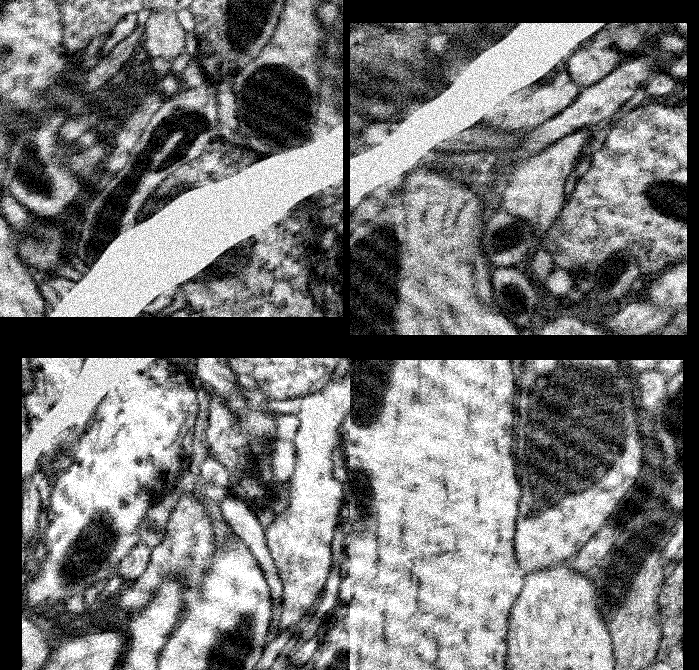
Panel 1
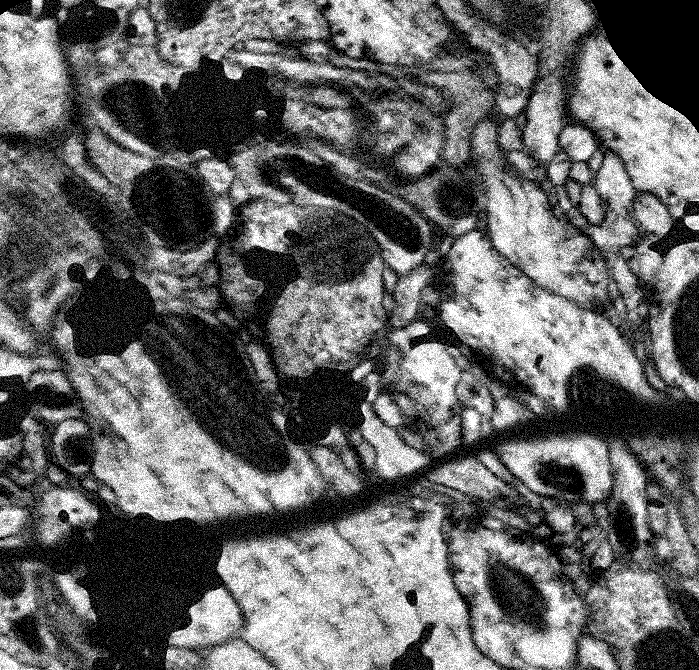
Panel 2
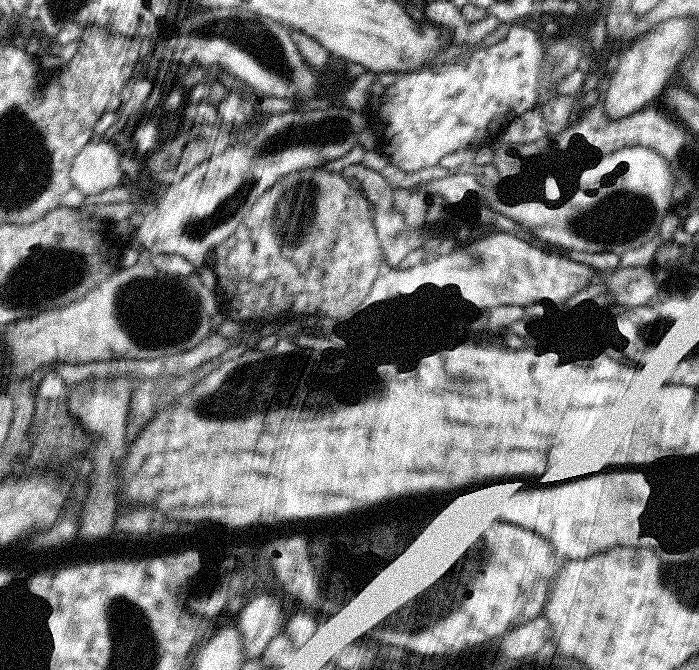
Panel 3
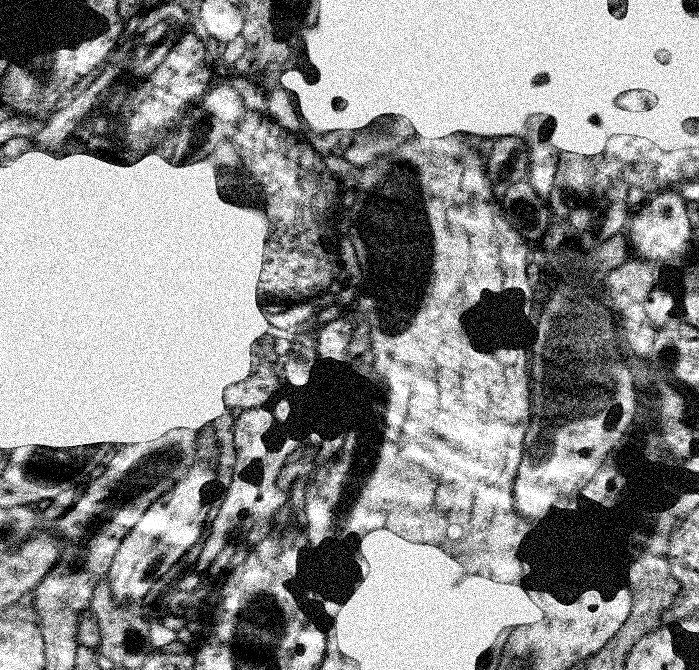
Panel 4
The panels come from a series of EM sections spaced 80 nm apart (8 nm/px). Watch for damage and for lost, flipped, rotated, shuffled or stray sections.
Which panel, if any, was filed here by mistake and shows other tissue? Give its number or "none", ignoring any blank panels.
none

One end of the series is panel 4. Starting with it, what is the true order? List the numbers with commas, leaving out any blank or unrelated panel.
4, 2, 1, 3

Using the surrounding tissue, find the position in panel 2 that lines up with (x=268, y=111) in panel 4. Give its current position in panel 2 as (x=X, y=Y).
(x=238, y=201)

